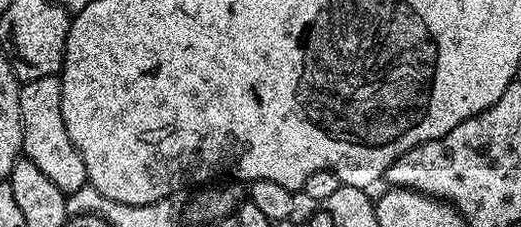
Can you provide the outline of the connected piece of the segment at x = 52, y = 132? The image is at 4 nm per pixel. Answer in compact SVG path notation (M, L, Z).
M59 75L49 77L37 77L26 80L19 89L19 108L21 109L21 125L23 126L23 149L22 154L57 189L64 193L70 193L87 185L87 170L85 161L81 161L81 153L69 141L69 133L65 129L65 121L61 117L61 79Z

